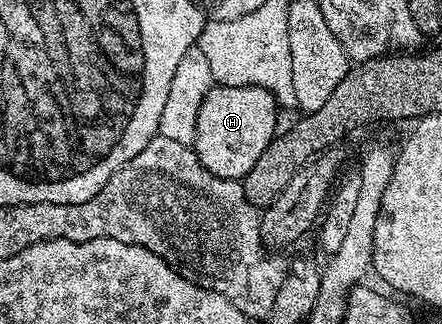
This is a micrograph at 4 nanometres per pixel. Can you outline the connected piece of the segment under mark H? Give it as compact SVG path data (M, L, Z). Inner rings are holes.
M215 84L208 96L204 96L204 104L200 104L200 112L196 116L193 147L200 164L221 178L245 178L248 172L252 172L252 164L260 160L264 148L268 148L274 139L279 111L278 101L264 88Z

